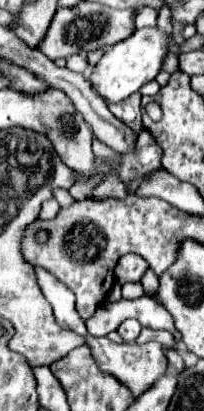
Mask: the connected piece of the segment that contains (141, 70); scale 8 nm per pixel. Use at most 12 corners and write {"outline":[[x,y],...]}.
{"outline":[[135,30],[107,48],[89,80],[123,102],[161,72],[169,34]]}

